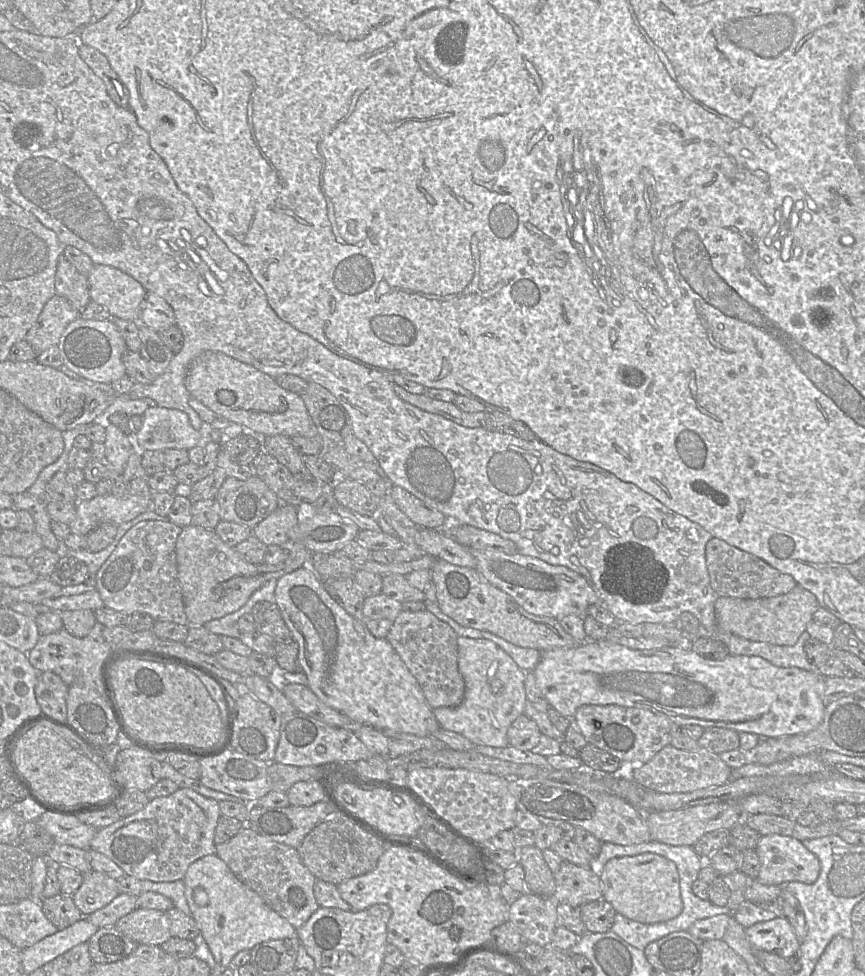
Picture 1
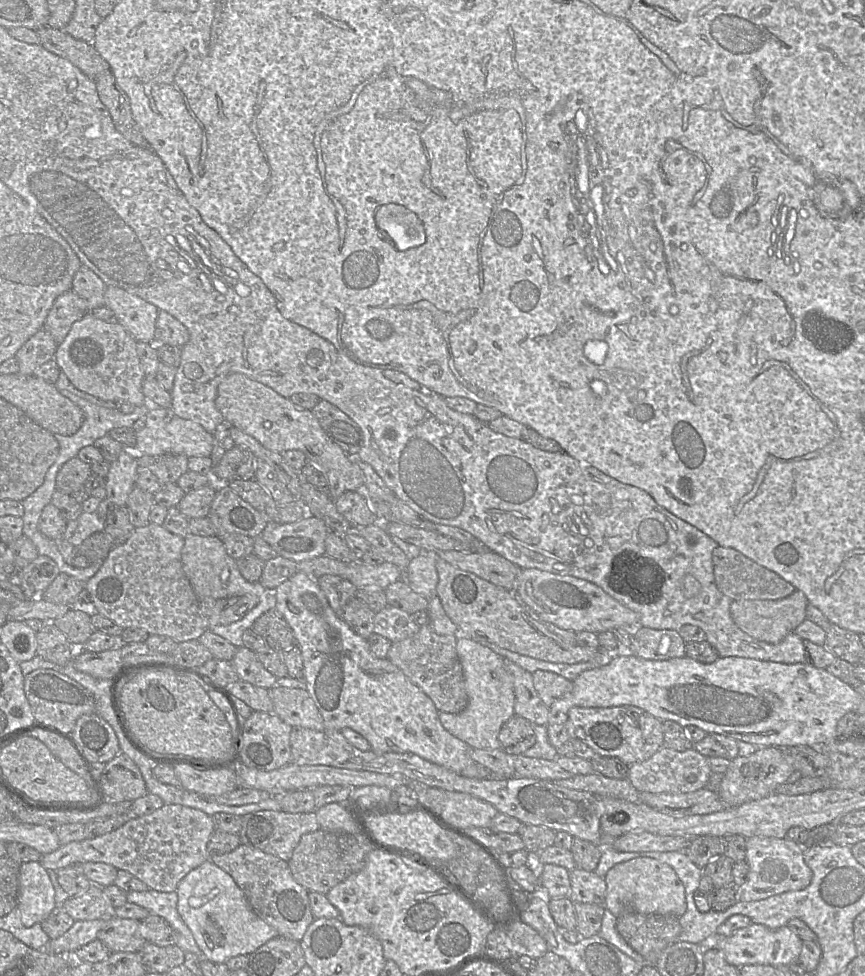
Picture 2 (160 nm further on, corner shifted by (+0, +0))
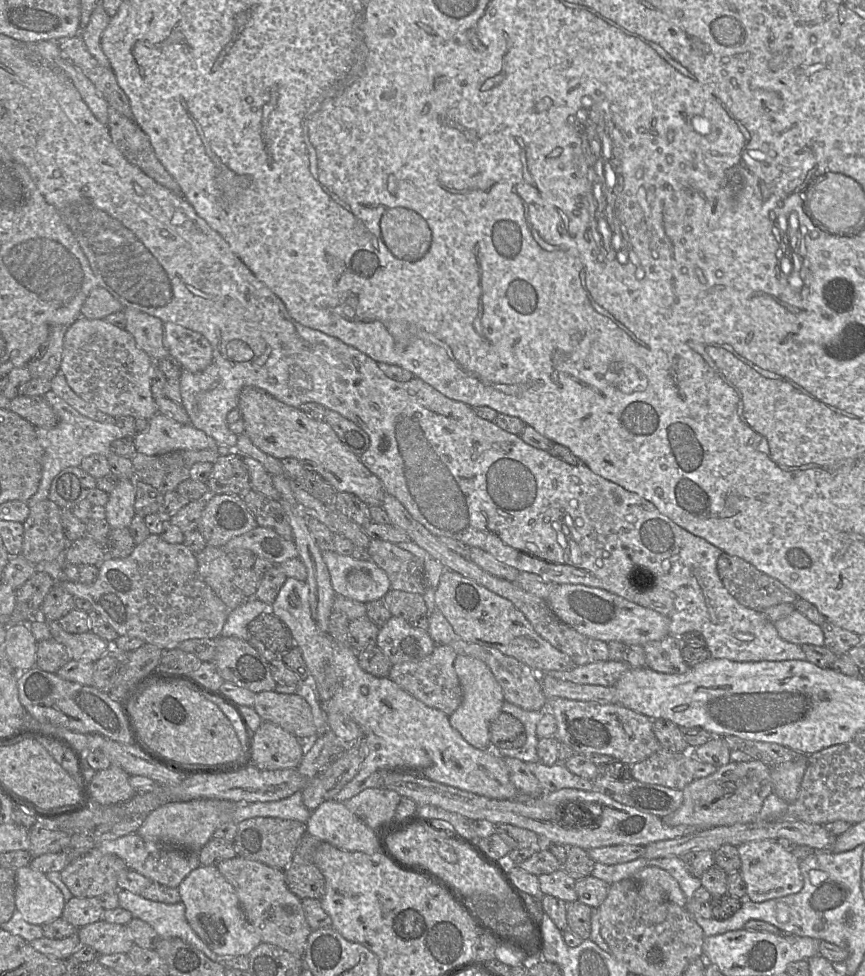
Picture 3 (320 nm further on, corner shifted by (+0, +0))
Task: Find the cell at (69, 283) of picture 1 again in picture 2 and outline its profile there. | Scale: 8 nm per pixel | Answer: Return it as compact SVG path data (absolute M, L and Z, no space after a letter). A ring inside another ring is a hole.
M69 290L56 298L49 311L43 328L60 345L68 335L72 325L89 313L85 300L73 290Z

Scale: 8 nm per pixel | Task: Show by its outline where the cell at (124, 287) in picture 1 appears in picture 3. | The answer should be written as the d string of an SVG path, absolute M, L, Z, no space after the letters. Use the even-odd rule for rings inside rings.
M124 308L125 330L132 334L137 346L154 361L170 355L164 340L164 322L147 313Z

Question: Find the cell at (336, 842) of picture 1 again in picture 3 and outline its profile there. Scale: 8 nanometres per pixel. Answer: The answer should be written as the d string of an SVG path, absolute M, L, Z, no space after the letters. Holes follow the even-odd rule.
M309 834L300 840L291 863L283 870L288 889L299 899L320 900L325 892L325 879L313 863L313 852L321 841Z

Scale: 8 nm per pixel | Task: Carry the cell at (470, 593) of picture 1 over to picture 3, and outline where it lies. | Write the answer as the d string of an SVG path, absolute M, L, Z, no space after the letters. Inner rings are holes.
M445 569L435 593L436 608L440 610L458 637L467 643L495 648L529 666L533 671L570 671L576 667L572 659L540 637L530 622L513 603L461 574Z

